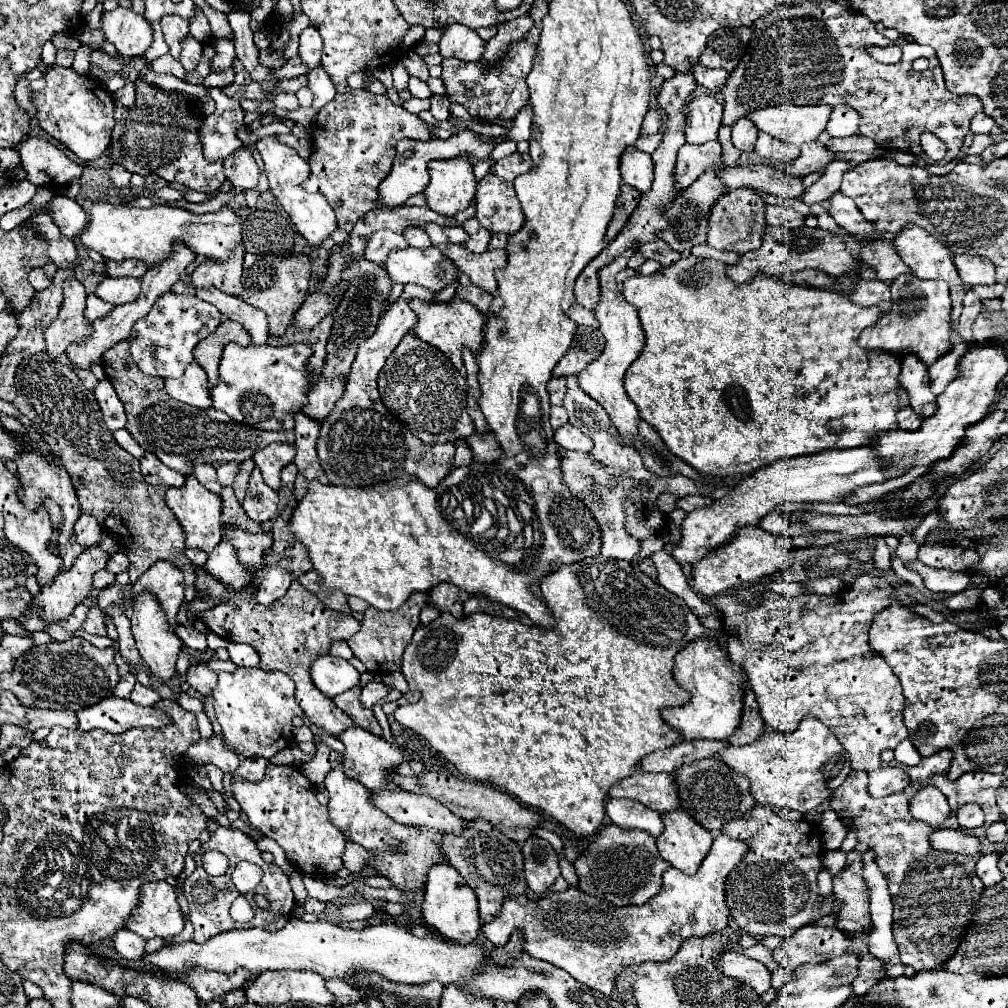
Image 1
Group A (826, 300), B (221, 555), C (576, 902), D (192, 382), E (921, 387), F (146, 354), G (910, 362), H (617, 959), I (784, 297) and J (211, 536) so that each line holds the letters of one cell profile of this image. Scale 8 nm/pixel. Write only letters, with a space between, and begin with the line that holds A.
A I
B
C H
D
E G
F
J

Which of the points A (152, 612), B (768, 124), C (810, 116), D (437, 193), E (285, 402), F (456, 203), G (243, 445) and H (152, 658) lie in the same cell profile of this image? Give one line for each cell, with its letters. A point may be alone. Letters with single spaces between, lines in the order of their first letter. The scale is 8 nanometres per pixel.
A H
B C
D F
E
G

